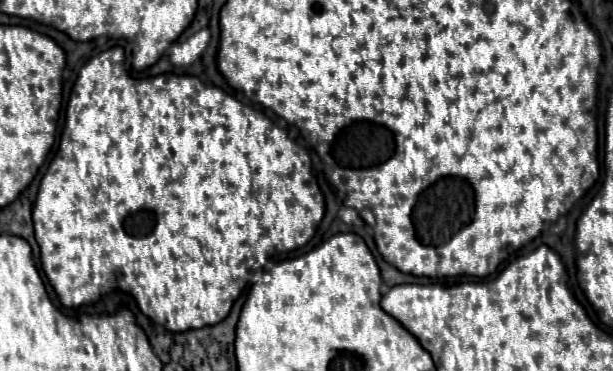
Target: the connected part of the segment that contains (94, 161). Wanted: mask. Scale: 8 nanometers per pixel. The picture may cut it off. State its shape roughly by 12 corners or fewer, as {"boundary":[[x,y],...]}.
{"boundary":[[79,71],[33,229],[67,309],[217,325],[325,203],[195,77]]}

